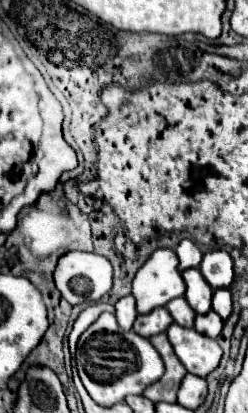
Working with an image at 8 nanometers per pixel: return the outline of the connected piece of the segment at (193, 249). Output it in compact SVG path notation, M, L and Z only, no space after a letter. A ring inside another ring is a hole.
M182 240L178 246L176 246L176 254L180 258L180 270L186 270L186 268L196 268L202 260L202 252L198 250L198 246L192 242L192 240Z

